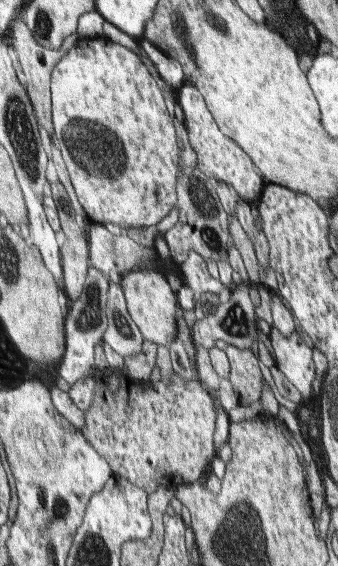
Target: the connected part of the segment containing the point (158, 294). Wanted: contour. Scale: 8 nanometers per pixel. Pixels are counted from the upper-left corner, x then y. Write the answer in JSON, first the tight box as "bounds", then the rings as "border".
{"bounds":[120,268,178,346],"border":[[[142,268],[138,270],[126,271],[122,273],[120,286],[124,292],[128,312],[132,320],[138,326],[142,338],[155,342],[156,344],[162,344],[164,346],[170,346],[174,338],[178,338],[178,316],[176,316],[176,294],[174,290],[168,286],[166,282],[166,276],[162,276],[162,273],[155,272],[154,268]]]}

